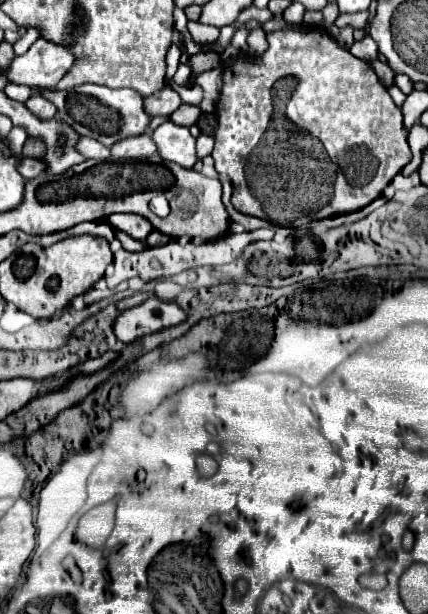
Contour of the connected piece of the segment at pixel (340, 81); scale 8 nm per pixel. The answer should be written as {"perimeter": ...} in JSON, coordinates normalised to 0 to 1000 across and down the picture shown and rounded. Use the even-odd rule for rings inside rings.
{"perimeter":[[[666,47],[629,54],[624,67],[629,80],[610,93],[568,90],[521,109],[521,142],[507,164],[512,207],[502,213],[502,243],[493,256],[502,259],[502,279],[540,292],[544,337],[572,350],[614,350],[614,337],[596,331],[596,318],[605,321],[605,279],[614,279],[610,292],[629,292],[629,285],[619,288],[619,279],[629,279],[629,246],[596,246],[577,262],[586,239],[596,239],[610,223],[610,233],[629,233],[629,226],[652,220],[703,236],[713,230],[708,213],[717,213],[717,220],[736,220],[736,226],[755,233],[764,259],[783,265],[773,324],[736,344],[736,360],[755,357],[755,350],[778,353],[848,340],[876,327],[914,292],[960,262],[937,178],[890,138],[867,103],[797,80],[769,54],[745,47],[722,47],[717,54]],[[661,125],[694,129],[694,142],[671,168],[671,194],[689,200],[689,207],[675,210],[661,210],[661,204],[643,207],[643,187],[633,194],[633,142]],[[568,265],[577,265],[577,285],[568,285]],[[577,292],[591,318],[577,311]]]}

